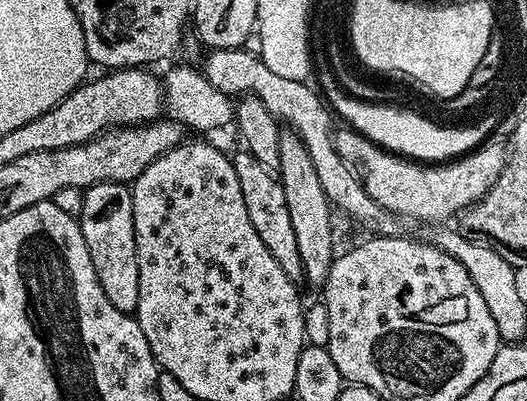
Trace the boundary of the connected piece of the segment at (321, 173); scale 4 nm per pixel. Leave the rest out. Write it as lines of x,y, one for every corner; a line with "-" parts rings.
235,47
217,51
209,50
207,54
203,56
205,59
202,73
208,78
210,85
214,85
214,89
222,89
222,93
233,97
258,96
262,105
270,109
270,113
276,120
295,131
296,136
306,145
310,153
310,161
314,161
314,169
318,169
318,181
322,181
322,189
326,189
328,202
337,212
345,211
350,218
357,219
362,226
372,230
369,232
376,235
397,234
397,216
382,205
378,205
374,197
370,197
357,172
353,171
336,151
334,126
332,127
333,112
315,90
312,92
307,87
309,85
307,82
273,73
271,69
266,69
259,54
252,52
251,55
248,49

